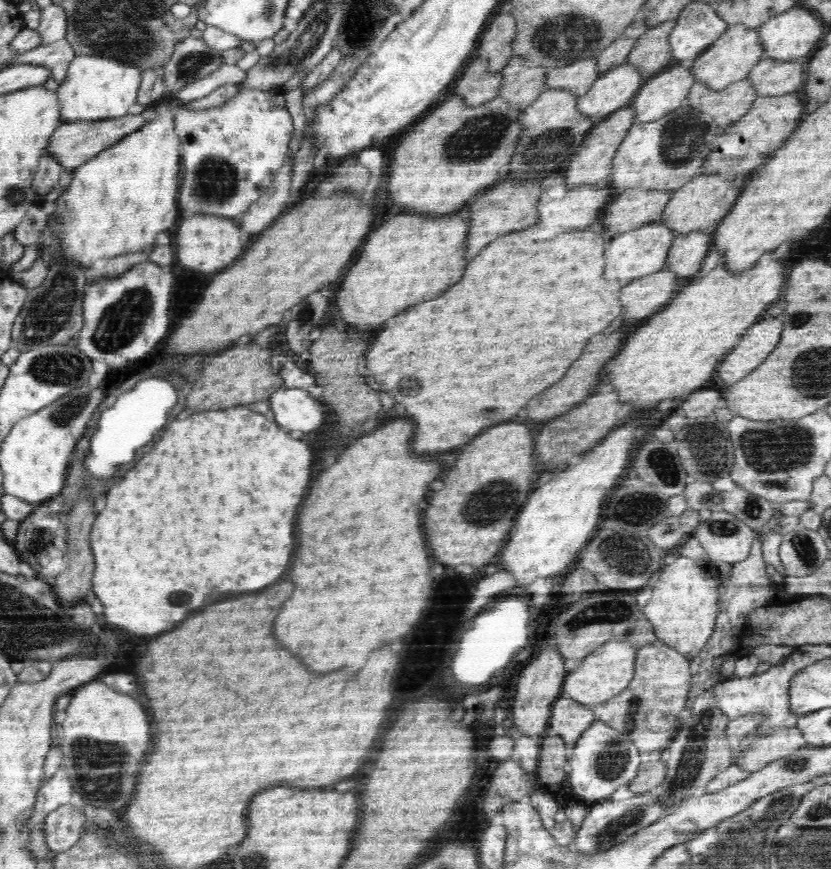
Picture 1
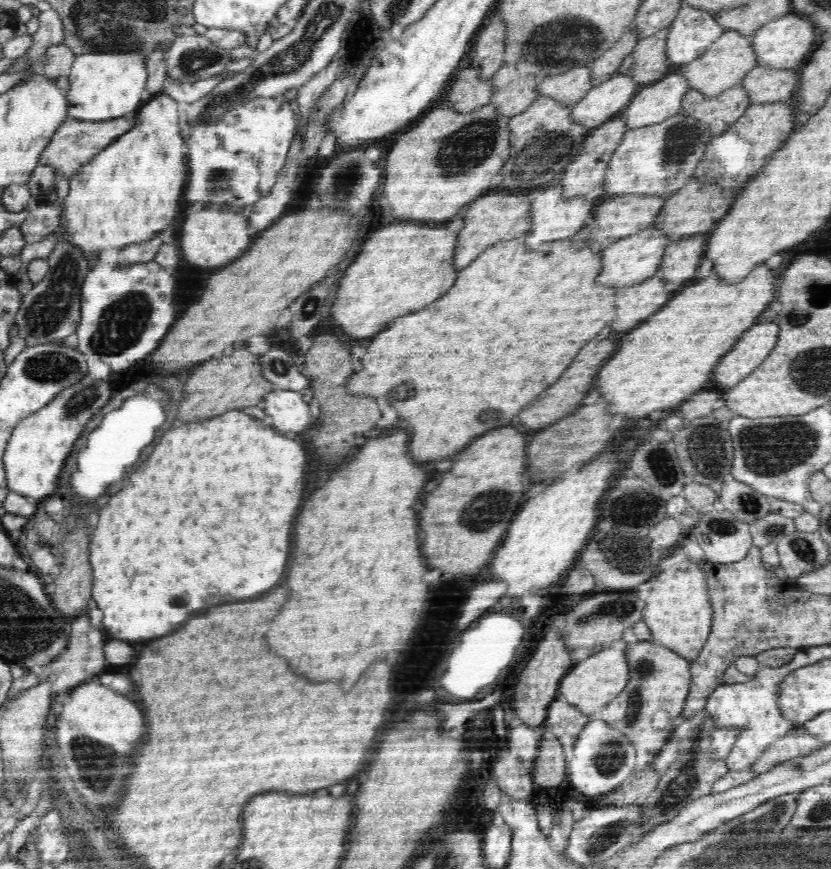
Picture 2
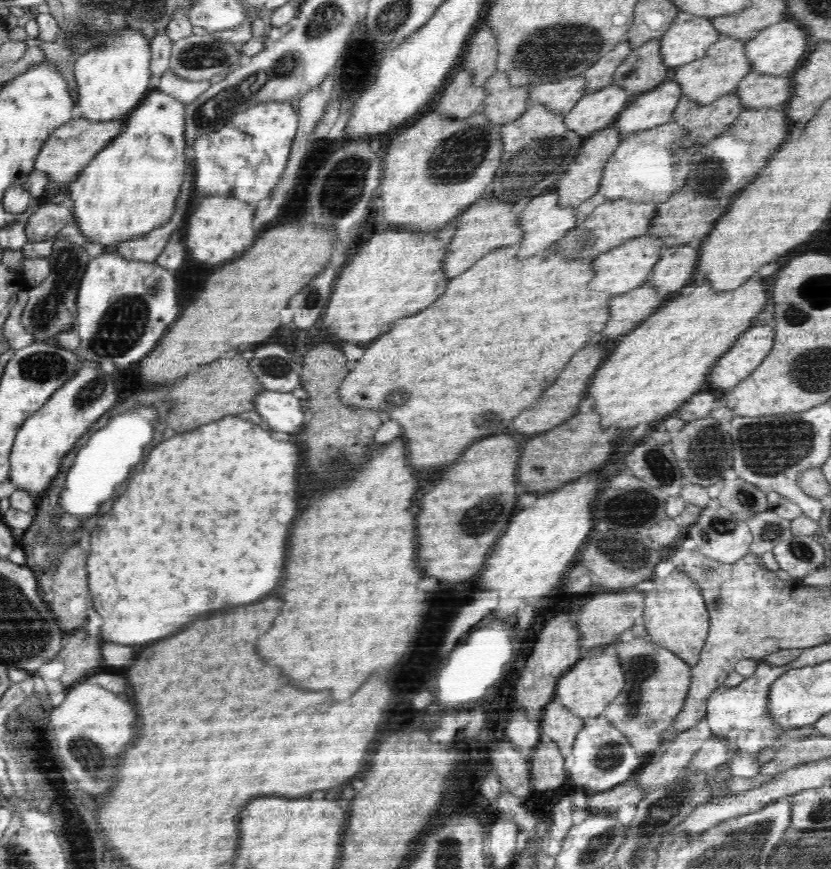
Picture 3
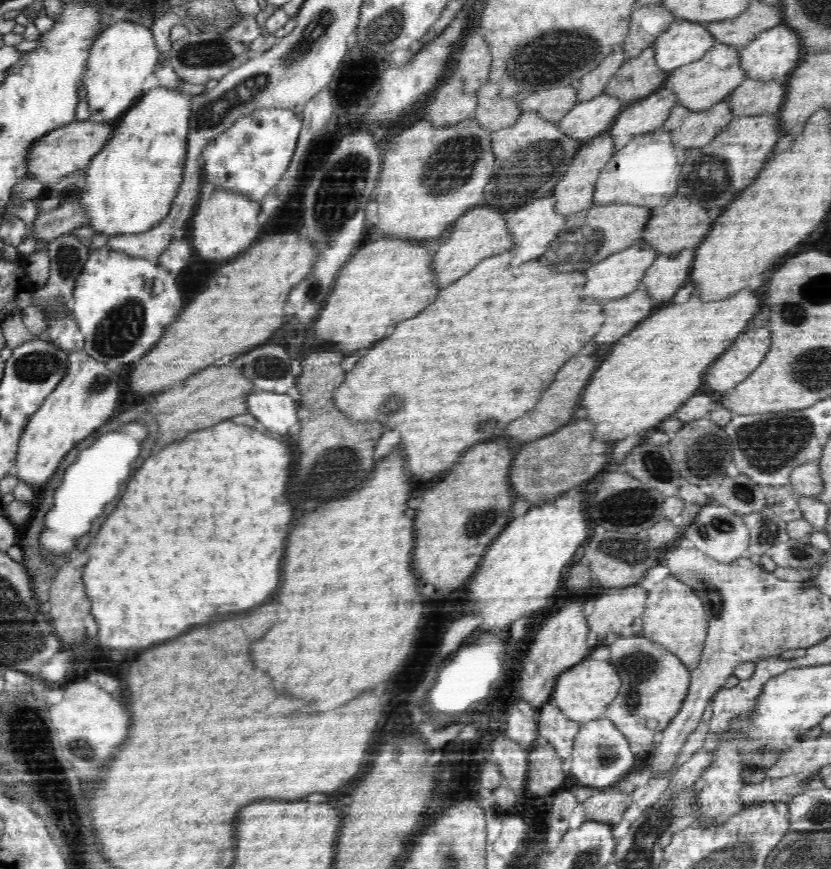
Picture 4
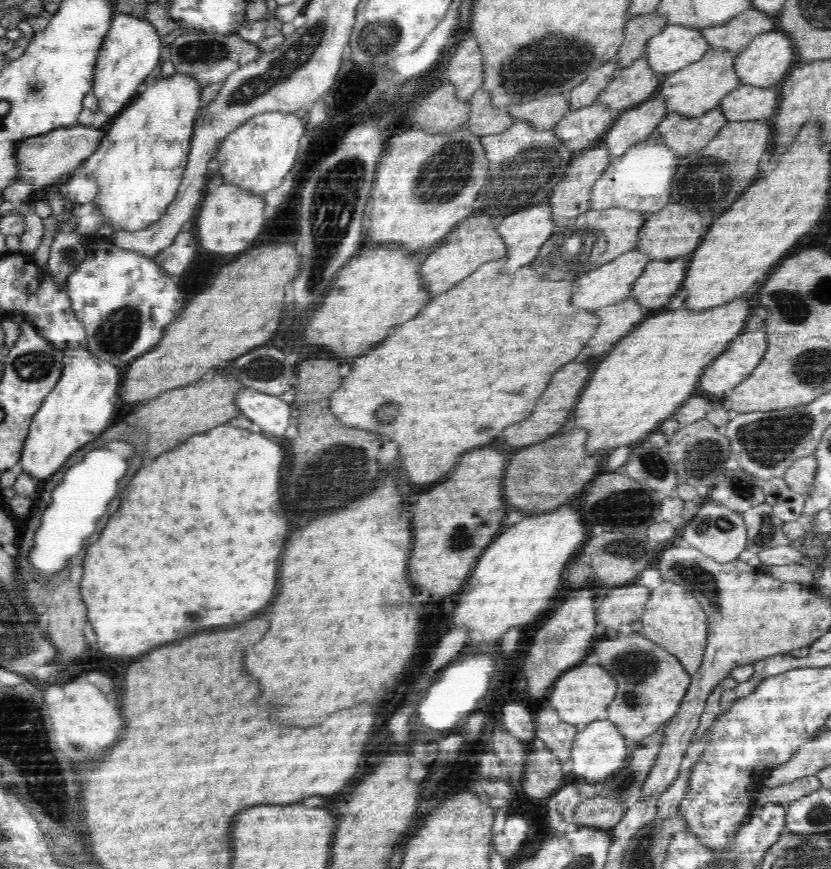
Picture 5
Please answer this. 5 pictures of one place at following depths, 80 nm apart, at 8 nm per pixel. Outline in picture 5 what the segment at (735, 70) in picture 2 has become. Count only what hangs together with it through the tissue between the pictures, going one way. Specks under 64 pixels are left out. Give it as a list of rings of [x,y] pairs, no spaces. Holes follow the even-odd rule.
[[[710,48],[698,61],[689,64],[677,72],[665,75],[657,96],[663,98],[668,113],[677,112],[686,118],[696,118],[719,106],[719,102],[735,88],[740,86],[738,75],[734,71],[737,54],[723,48]]]

